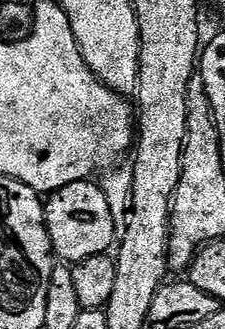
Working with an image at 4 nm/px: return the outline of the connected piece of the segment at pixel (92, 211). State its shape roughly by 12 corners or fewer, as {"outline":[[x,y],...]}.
{"outline":[[75,181],[47,198],[52,252],[105,255],[118,230],[103,188]]}

